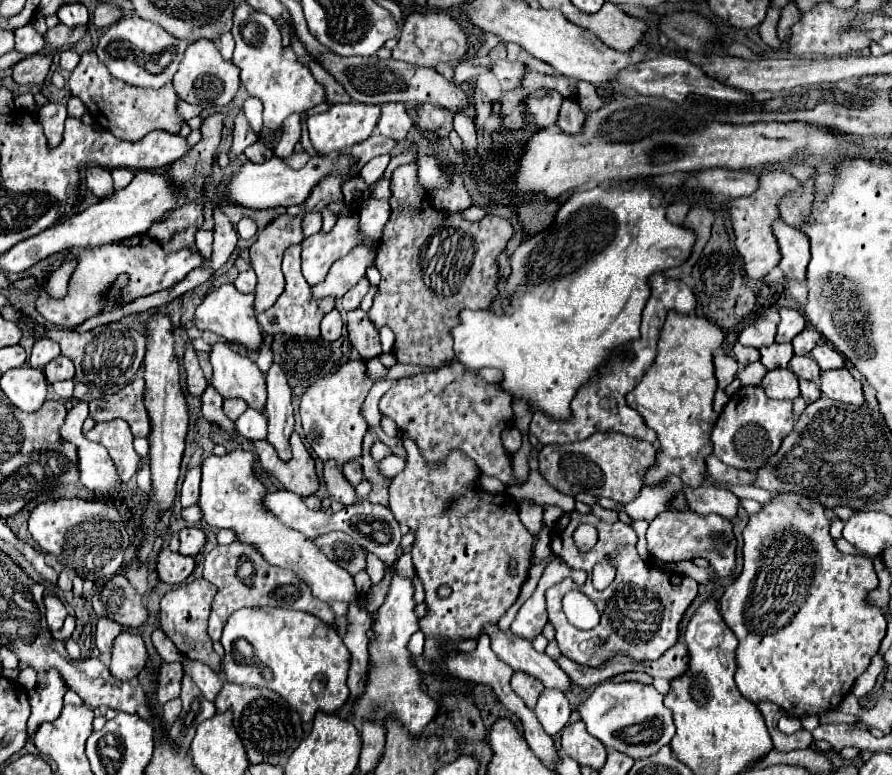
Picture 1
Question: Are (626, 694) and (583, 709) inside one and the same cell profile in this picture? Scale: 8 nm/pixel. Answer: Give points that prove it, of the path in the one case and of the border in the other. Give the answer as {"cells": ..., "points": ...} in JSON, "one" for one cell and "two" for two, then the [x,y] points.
{"cells":"one","points":[[605,689]]}

